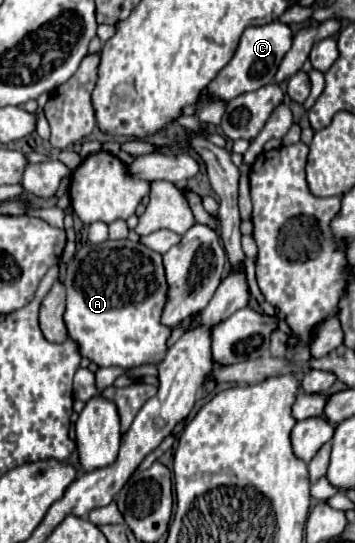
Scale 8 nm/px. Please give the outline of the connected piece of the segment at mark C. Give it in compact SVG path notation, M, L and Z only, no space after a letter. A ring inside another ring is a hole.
M272 21L262 27L248 27L240 39L240 45L230 59L230 63L218 73L218 77L200 93L200 103L208 105L212 101L224 101L228 103L230 99L236 99L242 93L256 91L264 85L276 83L276 71L284 59L284 53L292 45L292 31L288 25L280 21Z

